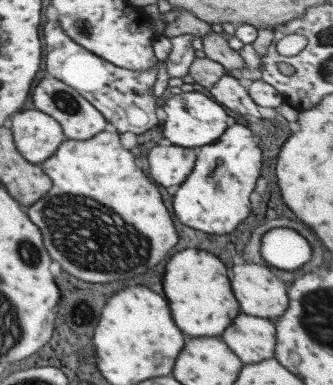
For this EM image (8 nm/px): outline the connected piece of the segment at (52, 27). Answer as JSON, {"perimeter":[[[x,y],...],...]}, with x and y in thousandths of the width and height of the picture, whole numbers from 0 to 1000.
{"perimeter":[[[147,52],[129,68],[129,127],[135,127],[135,184],[150,200],[174,205],[183,216],[195,216],[213,231],[222,231],[243,252],[252,252],[303,299],[315,306],[318,319],[339,325],[342,340],[351,345],[435,345],[453,330],[480,325],[465,296],[465,257],[459,249],[459,210],[465,210],[474,171],[462,169],[432,184],[399,184],[393,179],[369,179],[306,156],[264,127],[231,117],[231,109],[210,104],[183,75],[171,55]]]}

